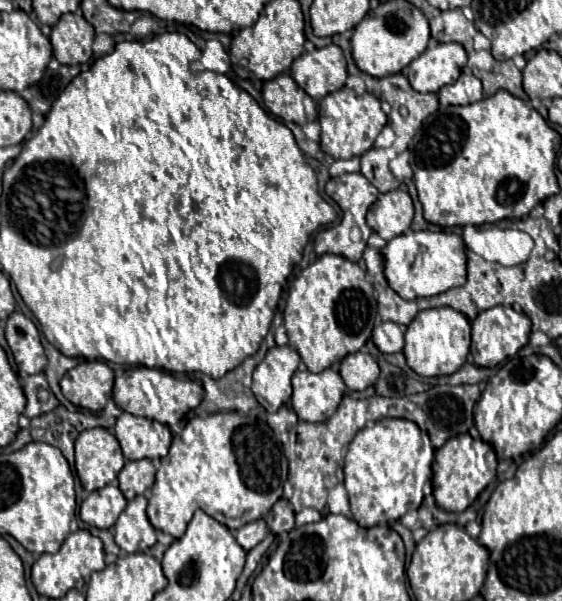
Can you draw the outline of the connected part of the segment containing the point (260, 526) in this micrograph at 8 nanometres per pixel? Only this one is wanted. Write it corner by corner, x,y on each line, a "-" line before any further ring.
260,518
256,522
250,522
242,528
238,528
236,532
236,540
244,550
252,550
256,544
260,544
264,540
264,536
268,534
268,526
266,522

